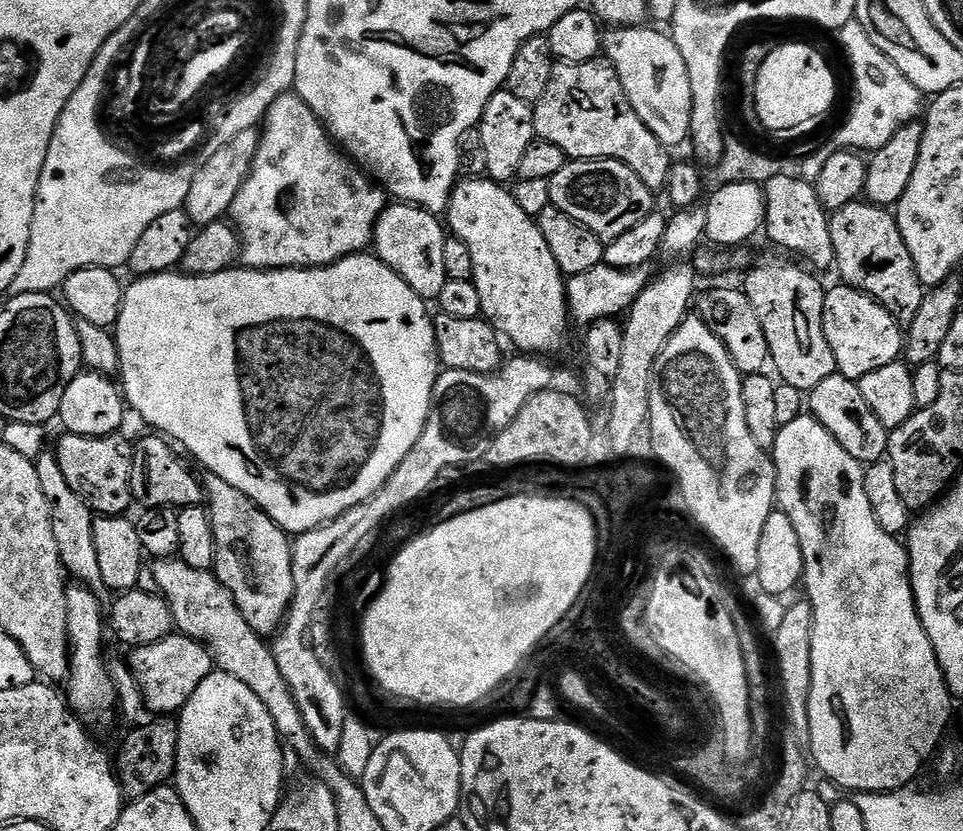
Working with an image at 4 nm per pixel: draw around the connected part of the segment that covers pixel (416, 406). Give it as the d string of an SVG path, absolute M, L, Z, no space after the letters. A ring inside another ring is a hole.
M357 254L355 256L347 256L341 260L336 260L332 264L325 264L322 268L273 268L271 270L261 270L233 266L227 272L219 272L209 276L189 276L173 270L171 272L163 272L157 276L141 276L131 282L133 284L129 283L124 293L122 310L114 329L116 345L118 346L118 358L120 359L118 380L122 385L122 395L127 407L131 411L133 408L152 427L149 429L163 434L169 441L179 445L193 461L196 459L205 468L203 470L205 473L222 478L222 482L230 482L230 486L234 486L234 490L242 490L242 494L246 494L246 498L254 501L285 532L299 534L314 530L318 526L328 524L334 518L346 514L346 510L366 502L374 494L378 494L378 490L382 490L382 486L386 486L390 474L394 474L394 470L398 470L402 458L406 458L406 454L410 454L410 450L414 450L418 438L422 438L422 430L426 426L426 418L432 409L432 395L434 394L436 377L442 371L440 355L436 349L436 325L433 317L431 315L428 317L429 305L414 290L410 290L410 286L406 286L406 282L402 282L402 278L398 278L398 274L394 274L394 270L390 270L390 266L386 266L382 261L377 260L375 255Z

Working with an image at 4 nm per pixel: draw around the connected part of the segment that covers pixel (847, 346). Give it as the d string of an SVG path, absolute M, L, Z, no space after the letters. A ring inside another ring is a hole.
M829 287L825 291L822 326L826 342L834 354L837 373L858 382L873 370L890 366L901 359L904 332L902 326L877 300L853 288L839 287Z

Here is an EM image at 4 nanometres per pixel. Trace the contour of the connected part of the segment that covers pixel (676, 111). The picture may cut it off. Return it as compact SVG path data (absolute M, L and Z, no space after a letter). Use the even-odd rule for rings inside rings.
M649 26L612 28L602 36L602 52L622 82L634 114L646 122L650 134L665 146L689 139L692 131L692 95L686 62L667 31L655 32Z

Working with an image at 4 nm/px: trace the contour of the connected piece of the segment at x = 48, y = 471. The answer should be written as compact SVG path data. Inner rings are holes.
M46 450L34 461L38 470L38 482L42 485L42 495L50 506L50 526L54 526L54 542L58 542L58 558L62 562L65 573L73 581L87 586L101 602L109 599L110 593L106 582L102 582L102 570L98 563L98 553L94 547L94 515L91 506L66 482L62 474L62 466L58 466L55 451Z

